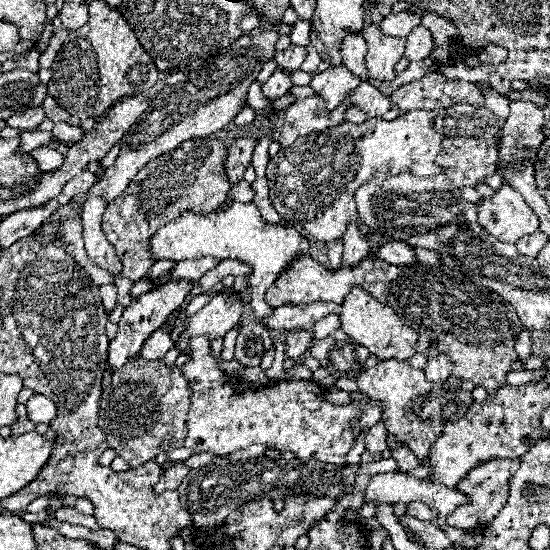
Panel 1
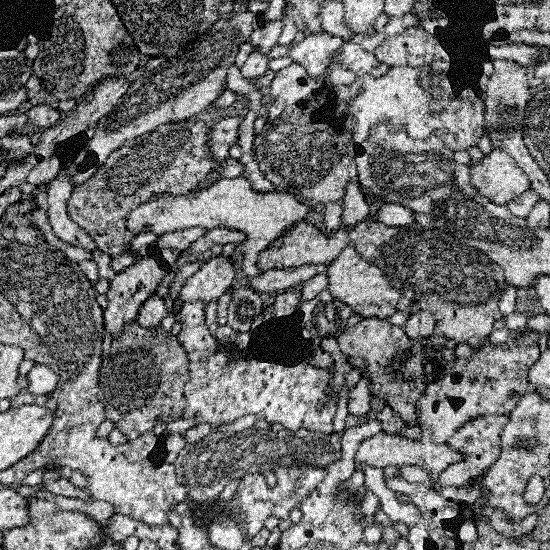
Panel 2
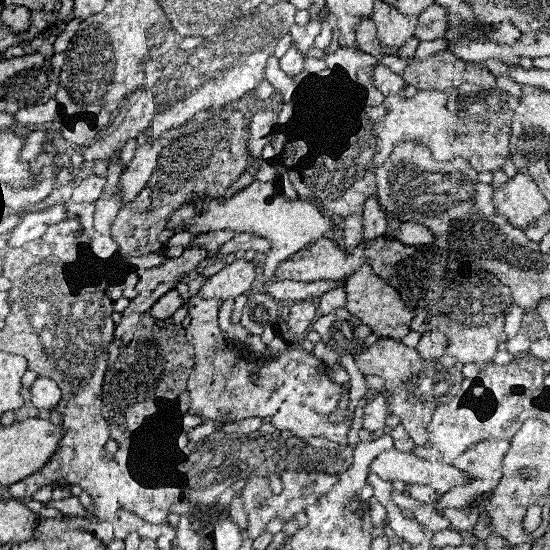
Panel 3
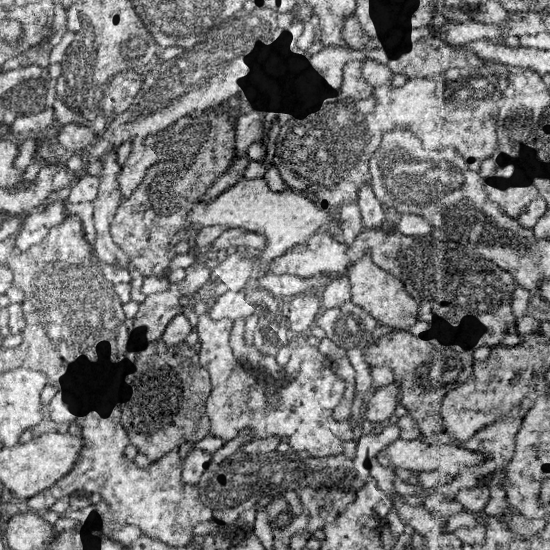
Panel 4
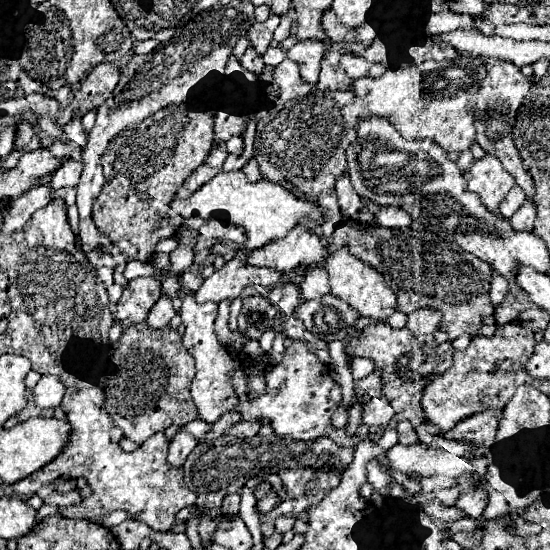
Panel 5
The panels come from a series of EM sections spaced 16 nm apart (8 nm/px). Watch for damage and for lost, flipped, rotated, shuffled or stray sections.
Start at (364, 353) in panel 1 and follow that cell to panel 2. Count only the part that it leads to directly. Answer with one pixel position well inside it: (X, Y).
(325, 317)

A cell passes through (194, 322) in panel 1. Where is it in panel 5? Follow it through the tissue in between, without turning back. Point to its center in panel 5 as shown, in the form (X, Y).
(225, 285)

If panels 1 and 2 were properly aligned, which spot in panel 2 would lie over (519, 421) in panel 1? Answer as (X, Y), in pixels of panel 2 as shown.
(504, 377)

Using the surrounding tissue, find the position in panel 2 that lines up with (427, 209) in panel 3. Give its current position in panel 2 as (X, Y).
(408, 190)

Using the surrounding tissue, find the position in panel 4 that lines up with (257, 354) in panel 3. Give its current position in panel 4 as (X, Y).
(273, 375)

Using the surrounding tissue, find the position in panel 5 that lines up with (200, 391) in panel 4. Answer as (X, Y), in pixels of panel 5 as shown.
(184, 375)

